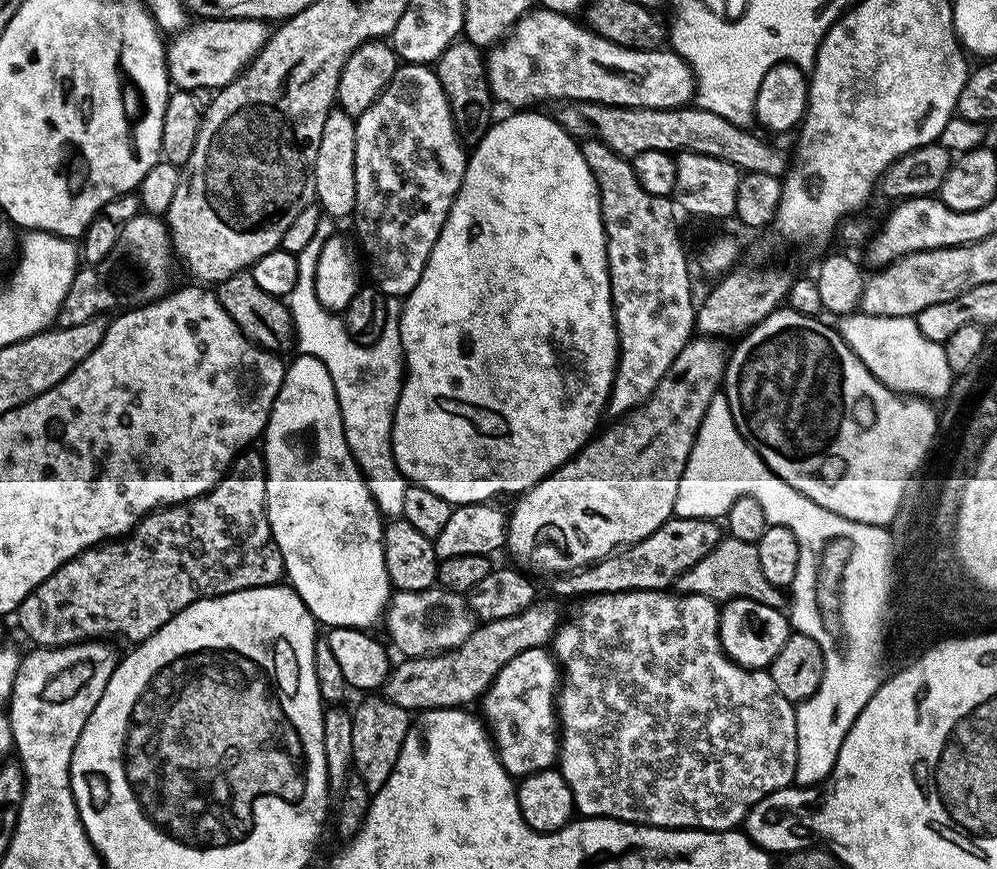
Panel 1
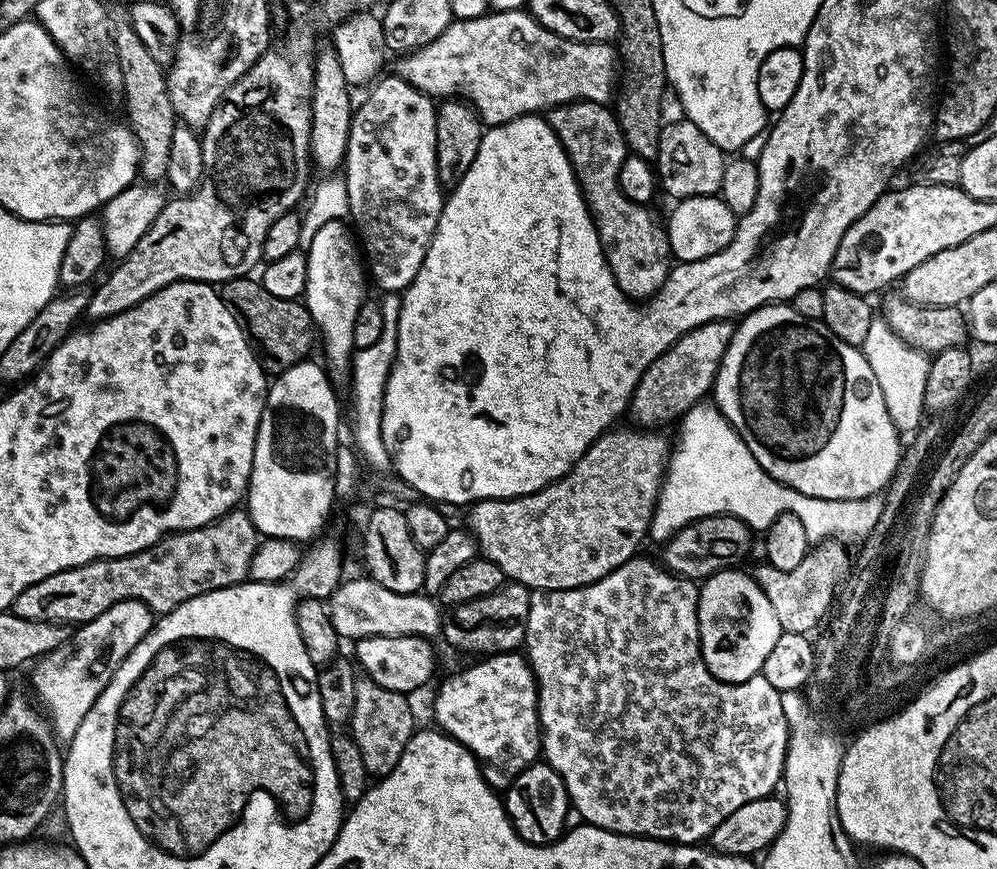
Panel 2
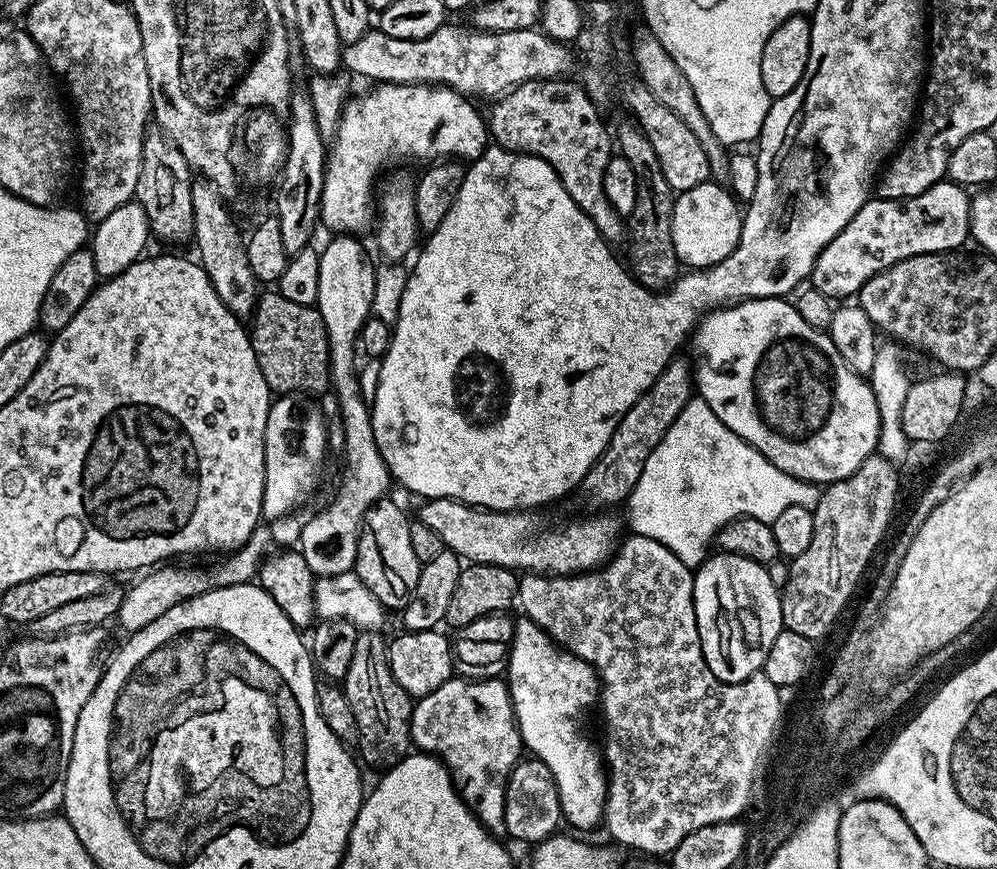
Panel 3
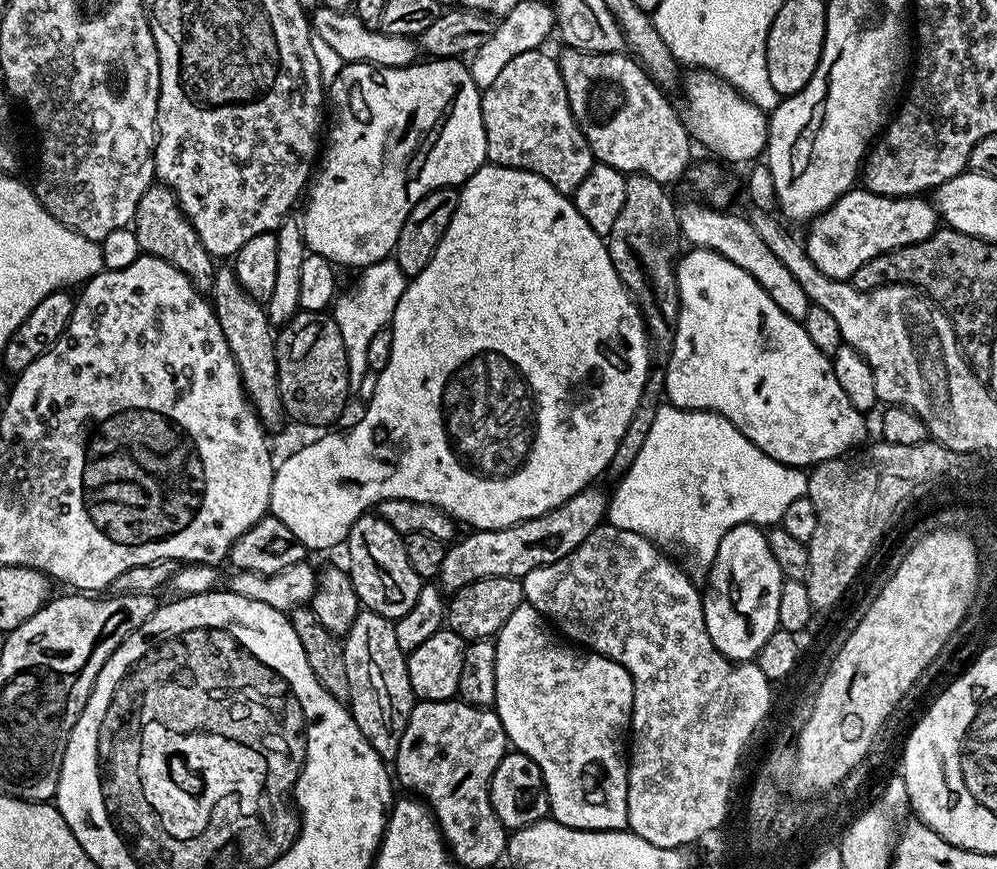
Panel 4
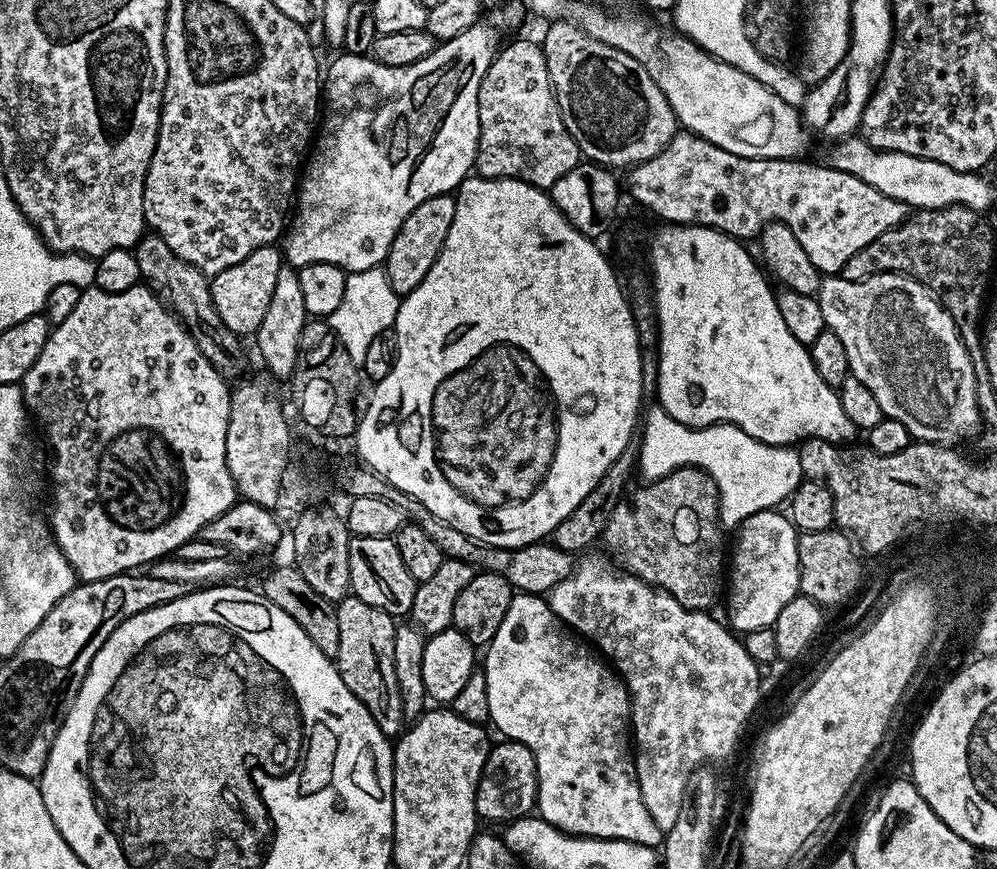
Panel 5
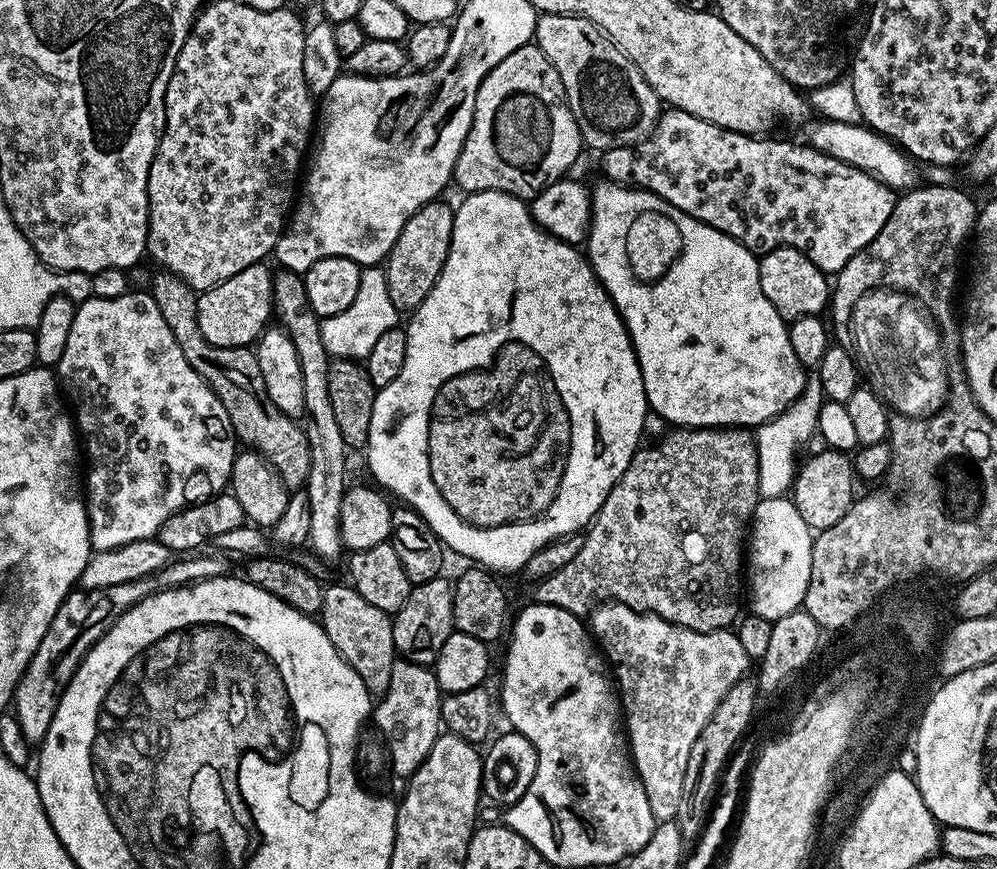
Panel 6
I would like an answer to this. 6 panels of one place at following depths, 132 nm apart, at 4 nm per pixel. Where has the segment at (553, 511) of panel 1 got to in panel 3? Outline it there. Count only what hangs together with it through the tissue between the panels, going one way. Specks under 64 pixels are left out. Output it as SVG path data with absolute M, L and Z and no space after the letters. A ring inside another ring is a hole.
M434 496L423 501L419 523L430 526L430 530L442 538L445 549L468 564L497 564L503 568L519 570L524 574L547 574L549 576L574 576L593 571L612 559L621 539L620 520L616 514L588 514L585 520L572 520L569 524L552 524L547 528L540 524L535 511L499 512L489 508L478 508L474 504L463 504L445 496Z

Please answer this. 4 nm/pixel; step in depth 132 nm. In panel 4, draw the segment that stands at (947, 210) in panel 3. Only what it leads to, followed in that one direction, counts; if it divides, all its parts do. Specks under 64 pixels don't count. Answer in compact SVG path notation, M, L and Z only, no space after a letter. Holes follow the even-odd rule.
M862 186L852 187L807 225L806 247L810 262L830 278L851 281L854 270L858 270L862 262L930 238L938 227L938 213L935 203L924 199L928 198L923 195L879 196Z

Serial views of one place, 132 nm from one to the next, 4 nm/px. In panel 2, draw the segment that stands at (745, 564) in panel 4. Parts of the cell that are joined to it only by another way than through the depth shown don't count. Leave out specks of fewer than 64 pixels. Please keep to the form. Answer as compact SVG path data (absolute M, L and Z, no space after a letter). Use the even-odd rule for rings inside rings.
M722 570L702 584L699 593L700 649L711 673L728 684L740 684L759 675L783 628L755 577L740 570Z

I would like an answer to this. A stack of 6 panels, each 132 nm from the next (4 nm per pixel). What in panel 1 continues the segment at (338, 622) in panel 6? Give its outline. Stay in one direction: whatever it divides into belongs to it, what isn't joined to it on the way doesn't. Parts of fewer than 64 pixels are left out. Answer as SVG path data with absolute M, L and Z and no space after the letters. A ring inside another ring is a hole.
M372 694L354 708L352 721L354 722L352 759L354 772L362 778L362 782L366 782L369 792L375 794L378 790L382 790L386 778L390 778L398 762L398 754L402 754L402 742L406 742L406 734L410 727L410 712L405 705L395 700L385 700L383 695Z

